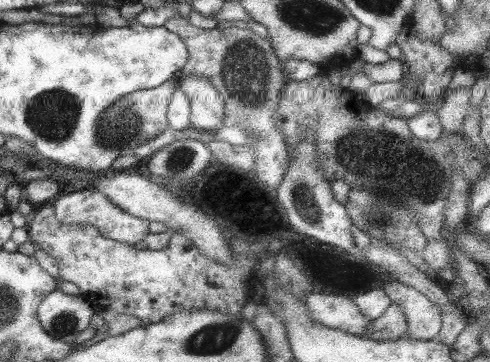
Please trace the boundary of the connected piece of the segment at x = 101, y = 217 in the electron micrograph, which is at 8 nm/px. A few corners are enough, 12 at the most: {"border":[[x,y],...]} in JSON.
{"border":[[95,190],[57,198],[61,224],[87,224],[101,236],[133,245],[149,221],[129,216]]}

